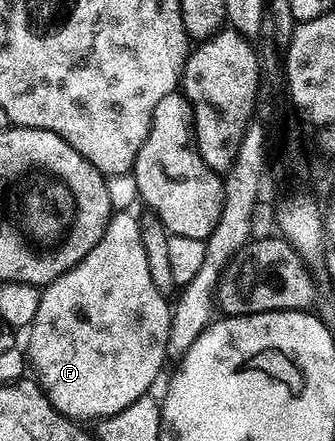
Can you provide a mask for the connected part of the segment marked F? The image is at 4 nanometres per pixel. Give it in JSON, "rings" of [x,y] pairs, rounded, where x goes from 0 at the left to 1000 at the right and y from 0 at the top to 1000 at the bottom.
{"rings":[[[340,481],[325,497],[325,512],[313,517],[307,542],[296,542],[296,551],[284,551],[284,560],[272,560],[272,569],[260,569],[260,578],[248,578],[248,587],[236,596],[224,596],[224,605],[212,605],[197,619],[176,624],[158,639],[122,655],[116,701],[104,705],[99,730],[81,739],[81,755],[87,755],[81,819],[93,830],[93,846],[99,837],[96,853],[134,891],[134,902],[191,946],[212,946],[233,959],[266,959],[254,955],[284,952],[281,957],[287,957],[293,950],[343,941],[355,932],[391,923],[391,914],[403,914],[403,905],[436,898],[454,884],[445,880],[466,868],[469,853],[478,850],[481,834],[493,828],[493,810],[499,812],[504,800],[504,753],[516,712],[507,685],[493,683],[501,683],[496,667],[481,664],[475,651],[463,651],[463,642],[451,642],[451,605],[439,605],[439,578],[427,569],[412,485],[406,481],[400,485]]]}

